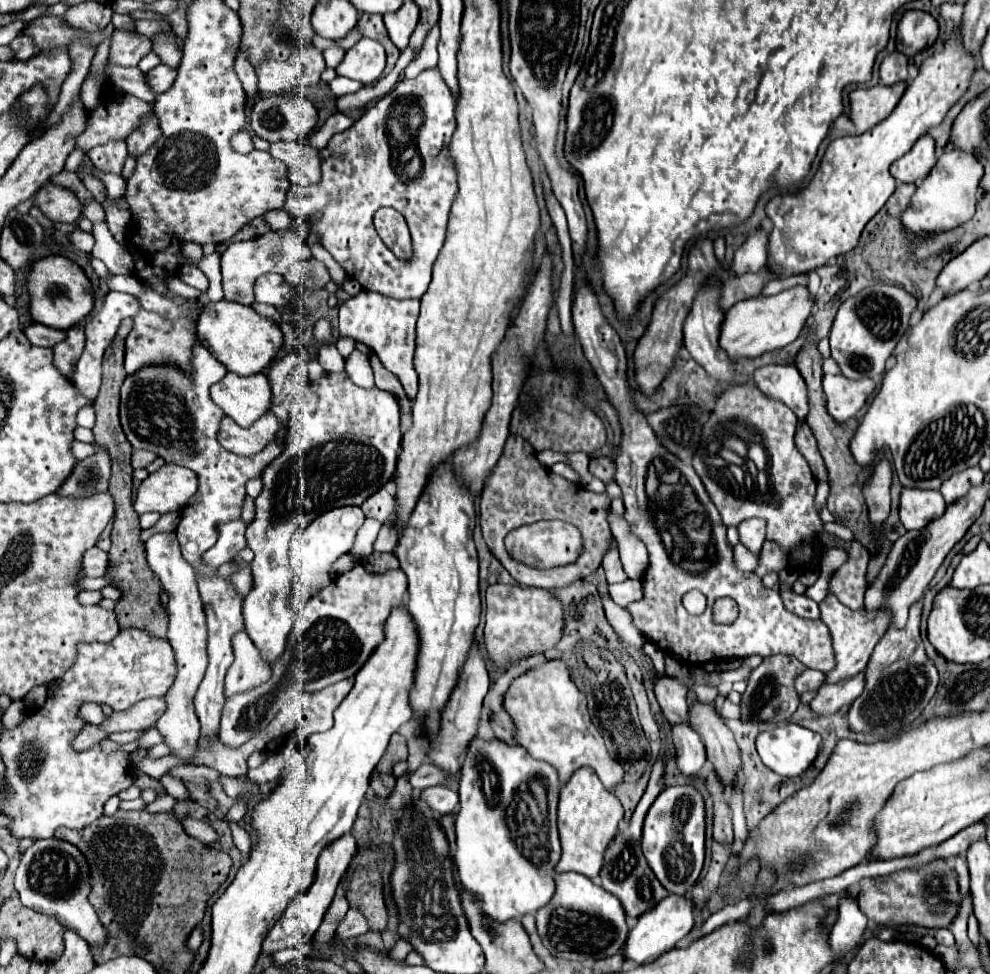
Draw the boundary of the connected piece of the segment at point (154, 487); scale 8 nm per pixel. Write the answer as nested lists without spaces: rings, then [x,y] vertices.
[[[165,463],[157,473],[151,473],[139,487],[133,509],[141,513],[179,511],[197,491],[197,475],[191,469]]]

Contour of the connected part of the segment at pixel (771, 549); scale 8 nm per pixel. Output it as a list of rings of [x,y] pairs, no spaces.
[[[765,541],[759,555],[761,555],[761,563],[759,563],[757,571],[755,571],[755,573],[759,573],[759,577],[763,577],[769,571],[779,573],[779,571],[783,571],[787,567],[789,553],[783,547],[779,547],[775,541]]]

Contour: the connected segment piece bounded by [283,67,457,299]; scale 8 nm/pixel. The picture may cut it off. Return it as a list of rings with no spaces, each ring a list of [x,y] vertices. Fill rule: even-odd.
[[[437,67],[419,73],[415,79],[401,79],[395,89],[369,107],[353,127],[333,135],[321,149],[321,183],[305,189],[299,189],[299,185],[289,187],[283,209],[291,217],[305,219],[309,229],[319,233],[321,245],[333,255],[333,259],[367,291],[379,291],[393,299],[419,299],[429,287],[431,267],[443,247],[449,209],[457,193],[455,169],[447,151],[455,129],[453,109],[453,93],[445,85]],[[379,207],[393,207],[405,217],[413,243],[411,259],[397,259],[377,235],[373,215]]]

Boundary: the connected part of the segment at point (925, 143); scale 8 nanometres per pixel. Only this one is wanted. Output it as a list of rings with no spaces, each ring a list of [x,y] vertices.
[[[925,135],[913,145],[907,155],[903,155],[891,165],[891,175],[901,183],[917,183],[931,171],[935,161],[935,141]]]

